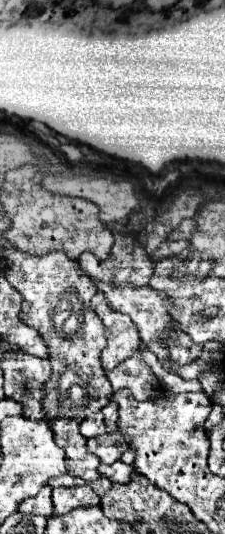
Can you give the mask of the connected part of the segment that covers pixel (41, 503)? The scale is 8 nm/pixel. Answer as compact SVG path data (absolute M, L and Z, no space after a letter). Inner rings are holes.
M45 485L45 487L41 489L39 495L21 501L21 503L19 503L19 511L21 511L21 513L33 513L33 515L51 517L51 511L53 511L53 503L51 503L51 487Z

